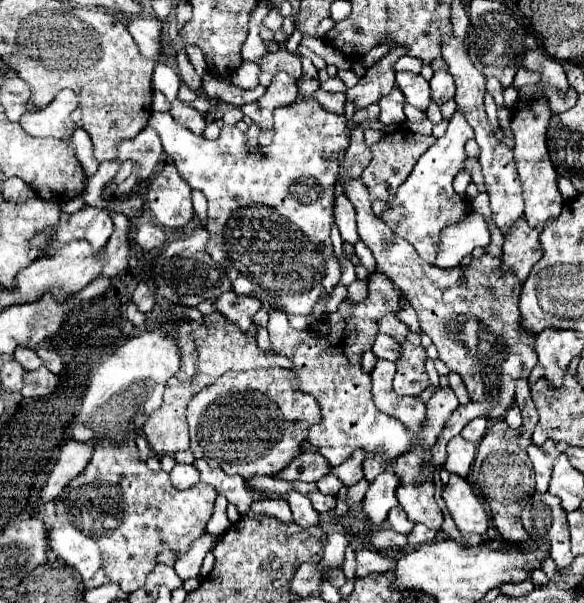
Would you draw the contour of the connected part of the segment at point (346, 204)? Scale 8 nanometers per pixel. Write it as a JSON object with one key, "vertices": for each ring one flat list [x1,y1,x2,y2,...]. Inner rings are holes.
{"vertices":[[340,194,336,198,336,208,334,208,334,218,336,218,336,224,340,228,340,234,342,234,342,240,350,242,350,244,356,244,360,238,358,238,358,232,356,232,356,210,352,206,352,202]]}

